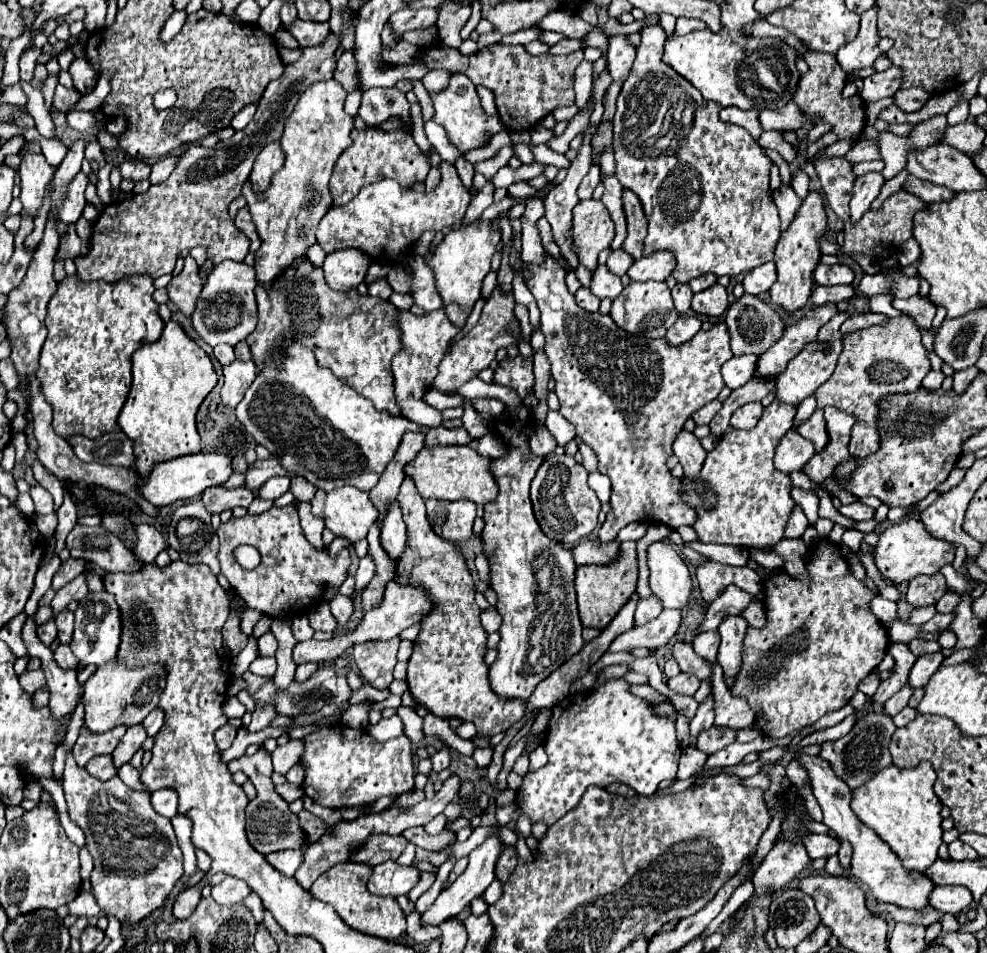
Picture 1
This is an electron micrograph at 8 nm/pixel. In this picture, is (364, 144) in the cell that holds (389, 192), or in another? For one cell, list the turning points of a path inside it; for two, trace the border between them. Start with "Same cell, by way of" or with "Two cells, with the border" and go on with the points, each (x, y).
Two cells, with the border (334, 205), (342, 206), (350, 203), (366, 185), (379, 183), (381, 180), (393, 179), (396, 180), (396, 183), (400, 184), (400, 187), (412, 188)

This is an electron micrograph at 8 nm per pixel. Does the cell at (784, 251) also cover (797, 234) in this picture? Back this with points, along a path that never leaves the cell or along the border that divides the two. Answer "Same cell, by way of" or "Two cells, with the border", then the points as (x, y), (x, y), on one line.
Same cell, by way of (787, 242)

